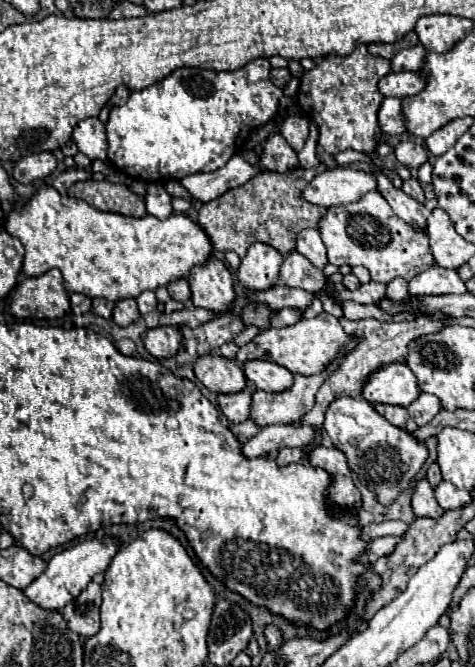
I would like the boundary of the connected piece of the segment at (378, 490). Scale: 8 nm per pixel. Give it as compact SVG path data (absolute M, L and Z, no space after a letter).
M340 397L336 399L324 419L324 431L332 439L334 447L348 459L348 467L358 475L382 505L390 505L398 495L414 485L418 471L428 459L428 449L406 429L390 425L366 399Z

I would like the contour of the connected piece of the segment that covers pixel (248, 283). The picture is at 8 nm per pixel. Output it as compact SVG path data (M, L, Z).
M264 243L250 245L238 269L238 281L250 291L266 291L278 283L282 255Z

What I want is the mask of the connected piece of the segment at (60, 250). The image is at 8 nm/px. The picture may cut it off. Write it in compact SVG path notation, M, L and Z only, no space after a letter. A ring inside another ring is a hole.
M50 185L38 187L38 193L34 193L34 197L24 207L16 207L6 215L6 231L12 237L18 237L24 245L26 253L22 269L28 277L38 277L56 267L64 277L66 291L84 293L92 299L104 297L108 301L136 299L142 291L168 287L172 281L188 277L192 267L204 265L216 251L206 231L188 215L172 213L168 219L160 221L152 215L126 217L120 213L104 213L82 199L60 197L60 193Z

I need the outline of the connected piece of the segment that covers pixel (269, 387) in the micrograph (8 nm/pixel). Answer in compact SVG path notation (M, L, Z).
M260 359L244 363L244 375L254 389L262 389L270 393L286 391L294 383L294 373L290 373L286 367Z

